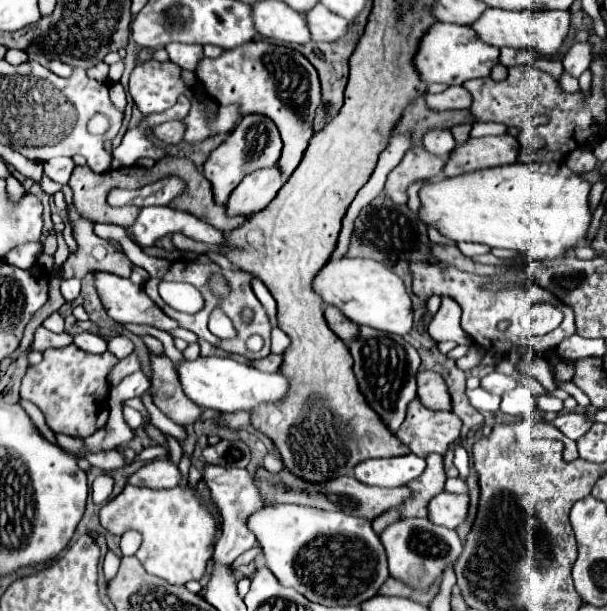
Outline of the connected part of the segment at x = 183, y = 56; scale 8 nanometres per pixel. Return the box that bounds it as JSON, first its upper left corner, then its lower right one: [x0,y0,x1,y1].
[164,44,202,70]

